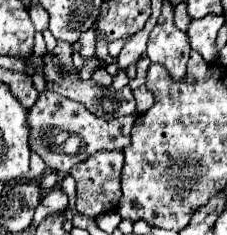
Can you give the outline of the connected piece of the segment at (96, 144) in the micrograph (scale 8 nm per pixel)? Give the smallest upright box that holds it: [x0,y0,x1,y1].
[26,90,137,172]

